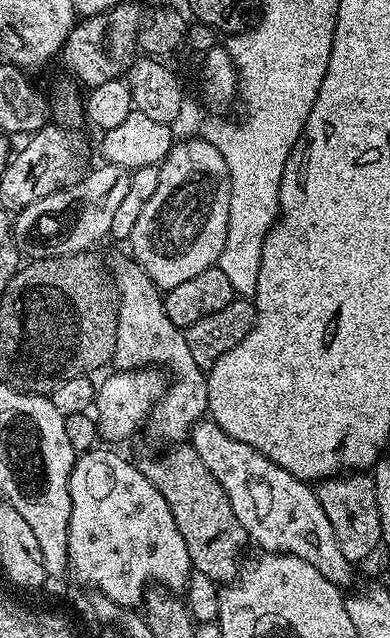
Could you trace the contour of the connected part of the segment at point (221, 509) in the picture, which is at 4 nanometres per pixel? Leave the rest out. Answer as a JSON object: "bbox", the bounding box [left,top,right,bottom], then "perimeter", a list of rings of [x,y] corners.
{"bbox":[140,445,247,585],"perimeter":[[[173,445],[162,455],[140,464],[141,472],[149,478],[151,485],[163,493],[171,509],[171,517],[183,535],[187,545],[192,570],[211,577],[218,585],[225,585],[236,576],[239,570],[237,558],[241,555],[241,546],[247,543],[243,525],[231,509],[231,501],[219,481],[211,477],[211,469],[203,465],[199,453],[191,445]]]}

